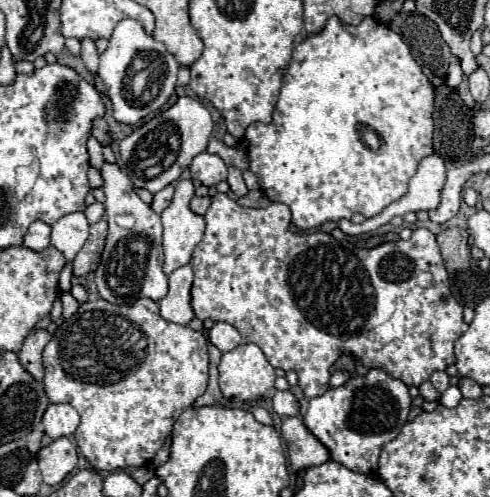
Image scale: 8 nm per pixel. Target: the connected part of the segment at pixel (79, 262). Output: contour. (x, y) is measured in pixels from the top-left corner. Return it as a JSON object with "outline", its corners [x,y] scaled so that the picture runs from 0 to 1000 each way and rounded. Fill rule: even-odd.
{"outline":[[[206,443],[182,459],[182,479],[165,507],[149,523],[149,555],[169,559],[182,547],[190,547],[206,523],[206,507],[214,495],[214,475],[218,475],[218,447]]]}

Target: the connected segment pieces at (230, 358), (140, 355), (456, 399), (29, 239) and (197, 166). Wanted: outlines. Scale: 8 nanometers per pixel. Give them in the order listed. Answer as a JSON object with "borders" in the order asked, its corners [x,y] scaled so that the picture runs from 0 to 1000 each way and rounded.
{"borders":[[[[492,692],[459,708],[447,728],[447,781],[467,809],[524,805],[557,785],[561,740],[545,728],[533,700]]],[[[194,600],[194,604],[182,604],[182,608],[165,612],[161,624],[145,640],[137,640],[137,644],[129,644],[120,652],[120,664],[108,672],[104,688],[92,696],[92,704],[88,704],[88,736],[92,736],[88,773],[92,773],[96,801],[104,809],[137,809],[161,829],[165,853],[153,865],[153,885],[157,885],[157,897],[161,897],[165,913],[202,950],[235,950],[235,946],[251,946],[251,942],[284,942],[284,938],[304,934],[312,926],[312,918],[333,901],[337,885],[345,881],[357,841],[373,825],[382,825],[422,785],[422,765],[427,765],[427,708],[422,708],[418,672],[402,668],[402,664],[390,664],[386,656],[369,656],[369,652],[353,652],[353,648],[333,644],[324,636],[320,608],[312,608],[308,600],[284,600],[284,604],[276,604],[263,616],[259,612],[255,616],[239,616],[239,612],[227,612],[227,608],[210,604],[210,600]]],[[[916,777],[912,789],[900,793],[900,805],[896,805],[896,809],[900,809],[908,821],[929,821],[929,817],[941,809],[941,801],[945,801],[945,797],[941,797],[937,781],[933,781],[933,777]]],[[[84,443],[67,447],[51,471],[51,495],[71,503],[71,507],[88,507],[100,495],[100,471],[104,471],[104,455],[88,451]]],[[[427,306],[402,310],[386,334],[386,346],[394,362],[406,362],[418,374],[439,374],[443,366],[463,358],[459,326],[443,310],[427,310]]]]}

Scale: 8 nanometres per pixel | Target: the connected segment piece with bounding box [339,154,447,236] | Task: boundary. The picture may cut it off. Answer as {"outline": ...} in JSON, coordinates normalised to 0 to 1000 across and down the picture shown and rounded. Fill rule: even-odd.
{"outline":[[[876,310],[859,322],[851,350],[835,362],[835,382],[810,406],[794,410],[778,431],[745,443],[741,451],[720,451],[712,443],[692,447],[692,463],[724,475],[737,467],[757,467],[782,451],[790,451],[802,435],[822,435],[831,427],[859,427],[859,423],[888,423],[896,414],[896,394],[908,370],[912,334],[896,310]]]}

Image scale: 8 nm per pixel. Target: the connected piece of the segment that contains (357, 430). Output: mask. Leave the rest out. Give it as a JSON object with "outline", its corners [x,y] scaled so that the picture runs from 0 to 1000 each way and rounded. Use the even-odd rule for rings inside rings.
{"outline":[[[753,740],[745,757],[716,757],[700,777],[635,801],[618,849],[627,865],[671,905],[680,930],[708,942],[733,942],[733,950],[769,950],[782,897],[818,869],[835,825],[839,797],[827,769],[802,761],[782,740]]]}

